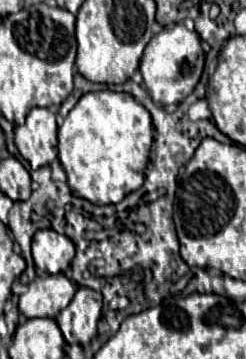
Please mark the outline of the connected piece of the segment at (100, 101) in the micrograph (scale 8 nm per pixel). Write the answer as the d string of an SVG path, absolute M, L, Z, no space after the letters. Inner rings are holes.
M112 90L84 94L64 118L62 128L58 128L58 158L66 170L72 194L100 206L122 202L124 196L138 190L144 182L144 170L150 160L152 140L154 140L154 128L150 112L142 104L138 104L132 94Z

